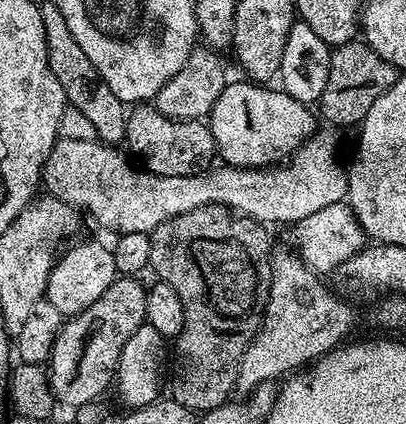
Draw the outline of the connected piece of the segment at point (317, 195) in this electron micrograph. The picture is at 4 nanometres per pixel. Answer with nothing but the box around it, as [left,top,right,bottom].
[41,130,347,235]

